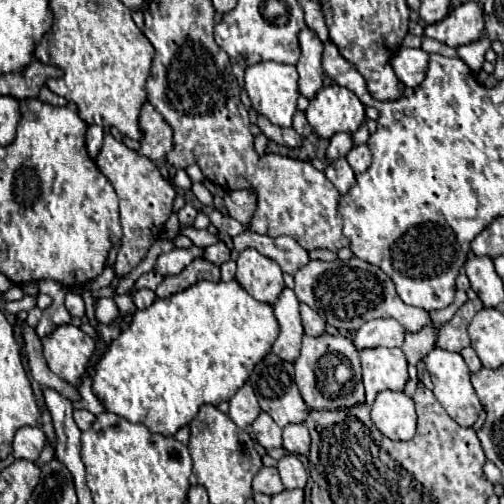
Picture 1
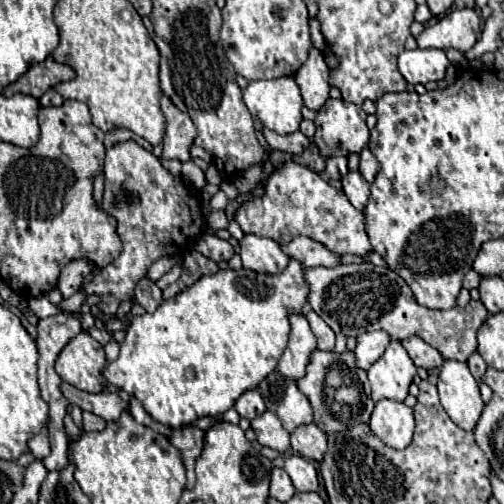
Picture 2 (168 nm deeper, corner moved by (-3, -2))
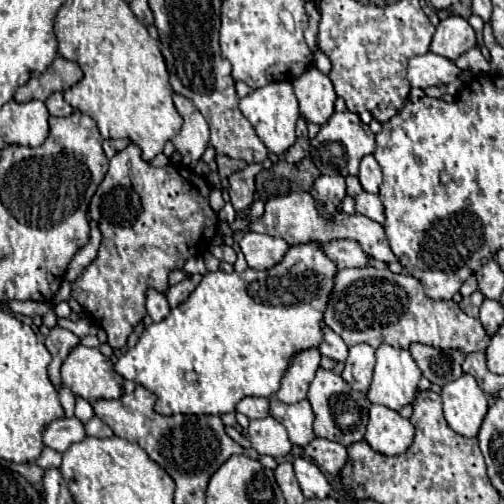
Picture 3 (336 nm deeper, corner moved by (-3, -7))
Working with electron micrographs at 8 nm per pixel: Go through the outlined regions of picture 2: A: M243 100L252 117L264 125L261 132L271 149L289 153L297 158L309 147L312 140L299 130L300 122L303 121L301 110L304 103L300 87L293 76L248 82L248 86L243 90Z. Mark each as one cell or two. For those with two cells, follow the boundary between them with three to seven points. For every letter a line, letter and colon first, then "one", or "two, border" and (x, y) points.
A: two, border (264, 128), (270, 128), (280, 134), (288, 134), (298, 130)

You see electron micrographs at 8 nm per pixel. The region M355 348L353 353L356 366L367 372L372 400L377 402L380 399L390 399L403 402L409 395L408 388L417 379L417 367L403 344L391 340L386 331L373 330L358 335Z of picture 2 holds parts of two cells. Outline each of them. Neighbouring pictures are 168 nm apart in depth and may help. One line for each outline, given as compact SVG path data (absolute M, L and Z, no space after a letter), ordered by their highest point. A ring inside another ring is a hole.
M373 330L358 335L356 349L353 352L356 366L367 372L372 364L382 357L387 343L390 341L390 335L381 330Z
M391 340L382 357L367 371L371 397L374 402L390 399L403 402L408 388L416 381L416 365L407 349L399 341Z

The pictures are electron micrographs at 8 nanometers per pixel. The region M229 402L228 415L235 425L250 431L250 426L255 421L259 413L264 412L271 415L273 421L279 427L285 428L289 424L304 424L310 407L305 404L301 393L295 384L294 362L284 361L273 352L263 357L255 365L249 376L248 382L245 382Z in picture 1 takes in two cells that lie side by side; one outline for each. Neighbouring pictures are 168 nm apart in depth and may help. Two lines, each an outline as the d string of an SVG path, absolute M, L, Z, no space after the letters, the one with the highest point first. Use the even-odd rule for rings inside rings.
M273 352L263 357L255 365L248 380L249 385L254 390L261 411L268 413L273 418L273 421L279 427L285 428L289 424L304 424L307 418L310 407L305 404L301 393L295 384L294 362L284 361Z
M245 382L229 402L228 415L235 425L250 431L250 426L261 413L261 408L254 390Z

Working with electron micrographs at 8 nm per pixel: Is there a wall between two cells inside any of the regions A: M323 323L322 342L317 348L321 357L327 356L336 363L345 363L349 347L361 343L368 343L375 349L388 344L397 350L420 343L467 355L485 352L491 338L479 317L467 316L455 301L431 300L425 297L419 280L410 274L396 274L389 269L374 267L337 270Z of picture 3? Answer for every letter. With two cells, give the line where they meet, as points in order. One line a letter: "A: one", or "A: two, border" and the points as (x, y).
A: two, border (324, 324), (337, 334), (349, 346)

